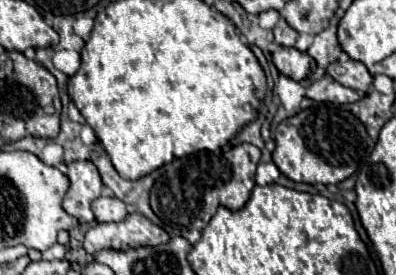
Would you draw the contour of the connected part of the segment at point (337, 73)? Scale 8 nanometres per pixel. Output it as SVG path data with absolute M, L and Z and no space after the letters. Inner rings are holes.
M350 57L342 59L342 61L334 61L328 67L328 75L332 79L336 79L338 83L342 83L346 87L352 87L352 89L356 89L360 93L370 91L372 81L374 81L374 77L366 69L366 65L356 61L356 59L350 59Z

